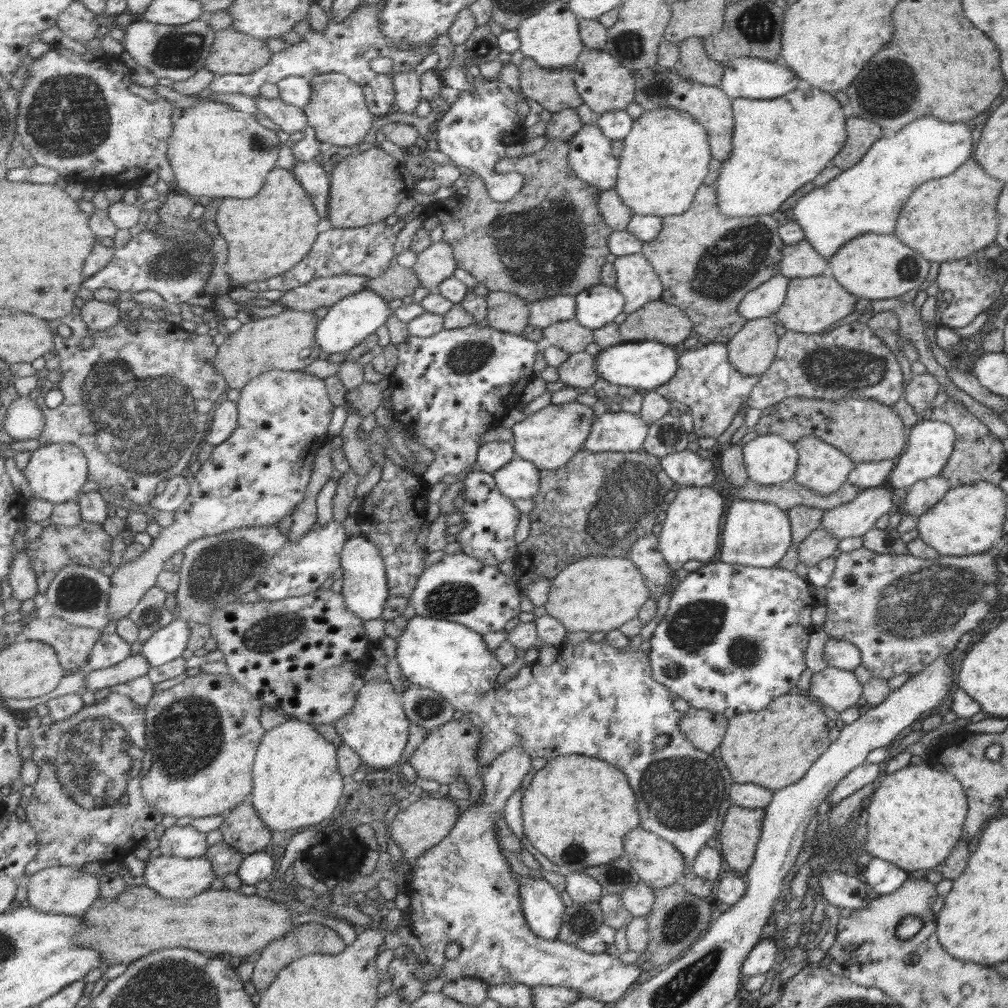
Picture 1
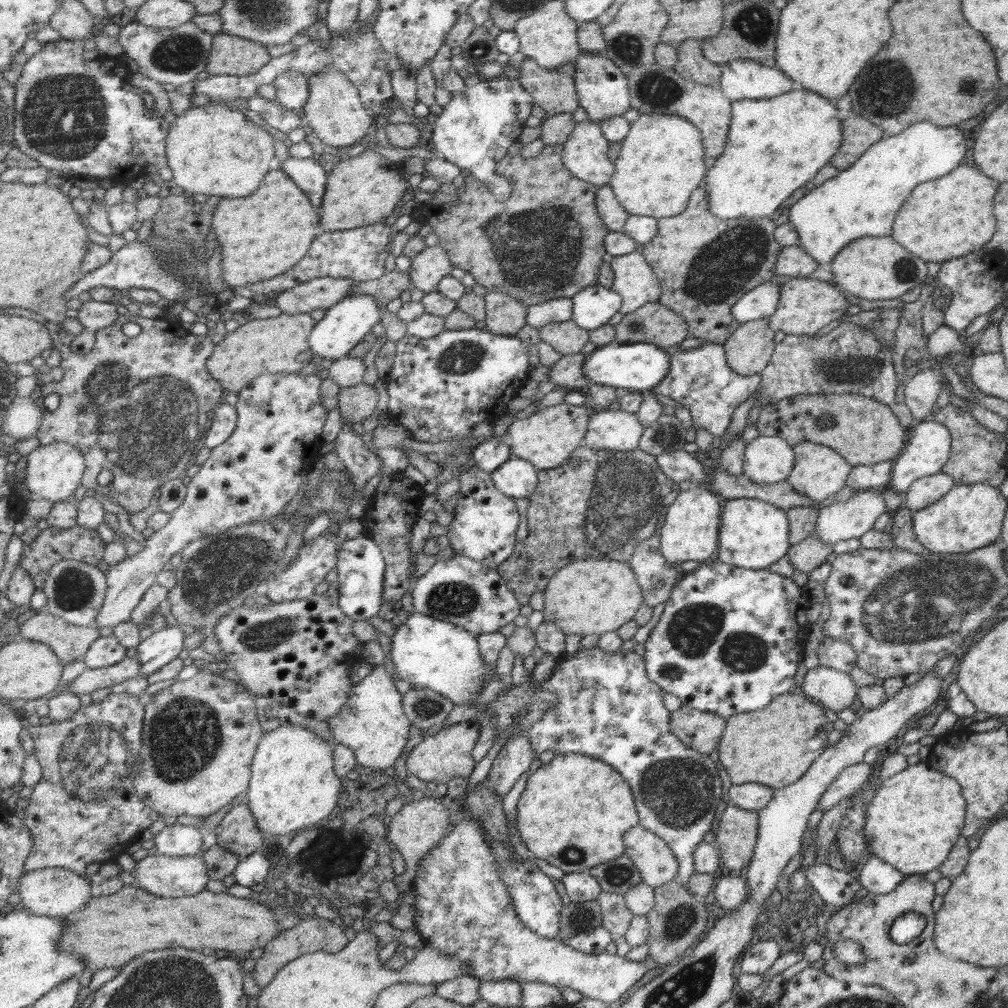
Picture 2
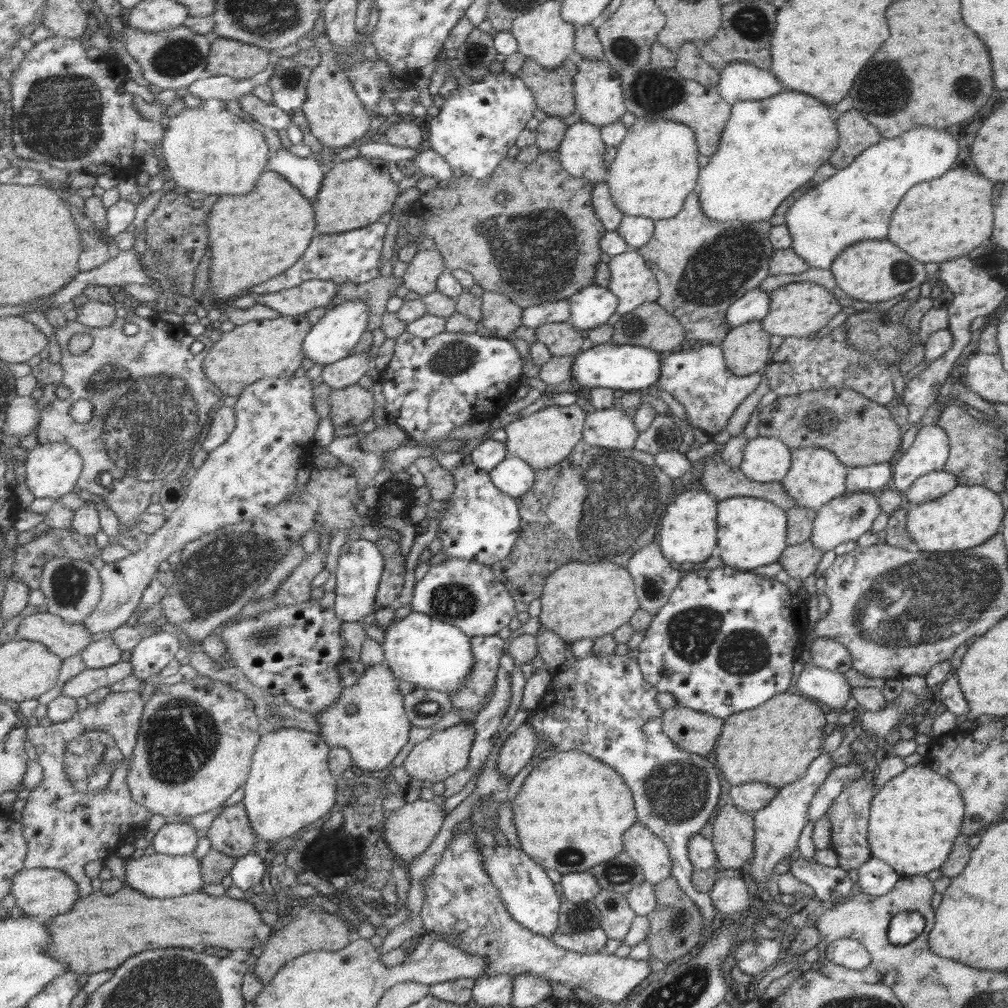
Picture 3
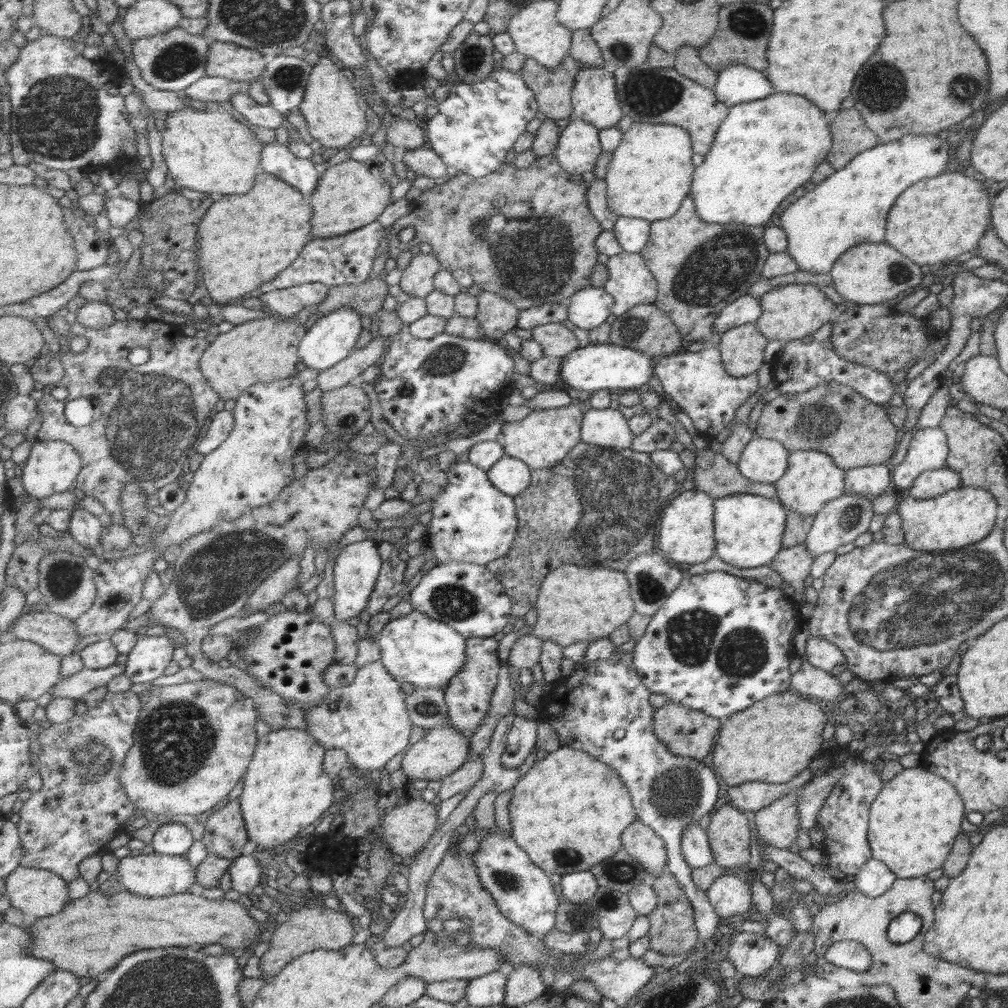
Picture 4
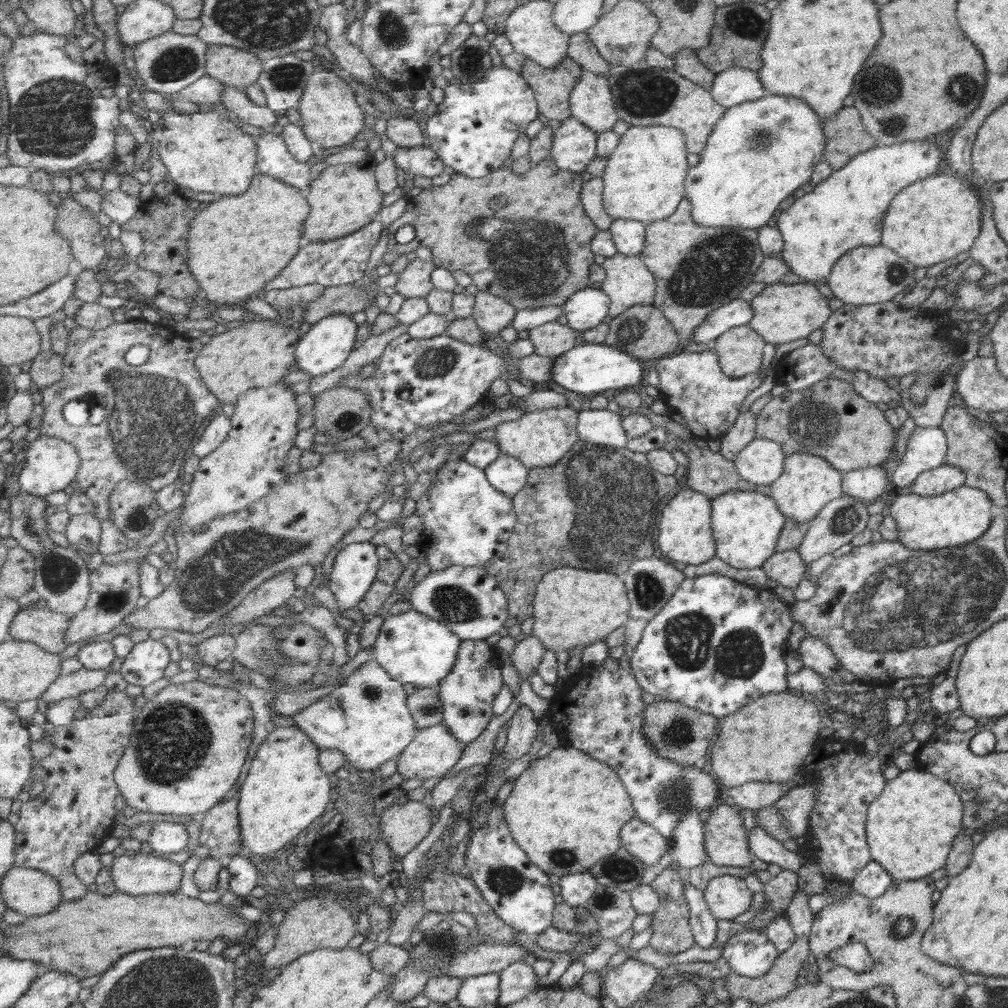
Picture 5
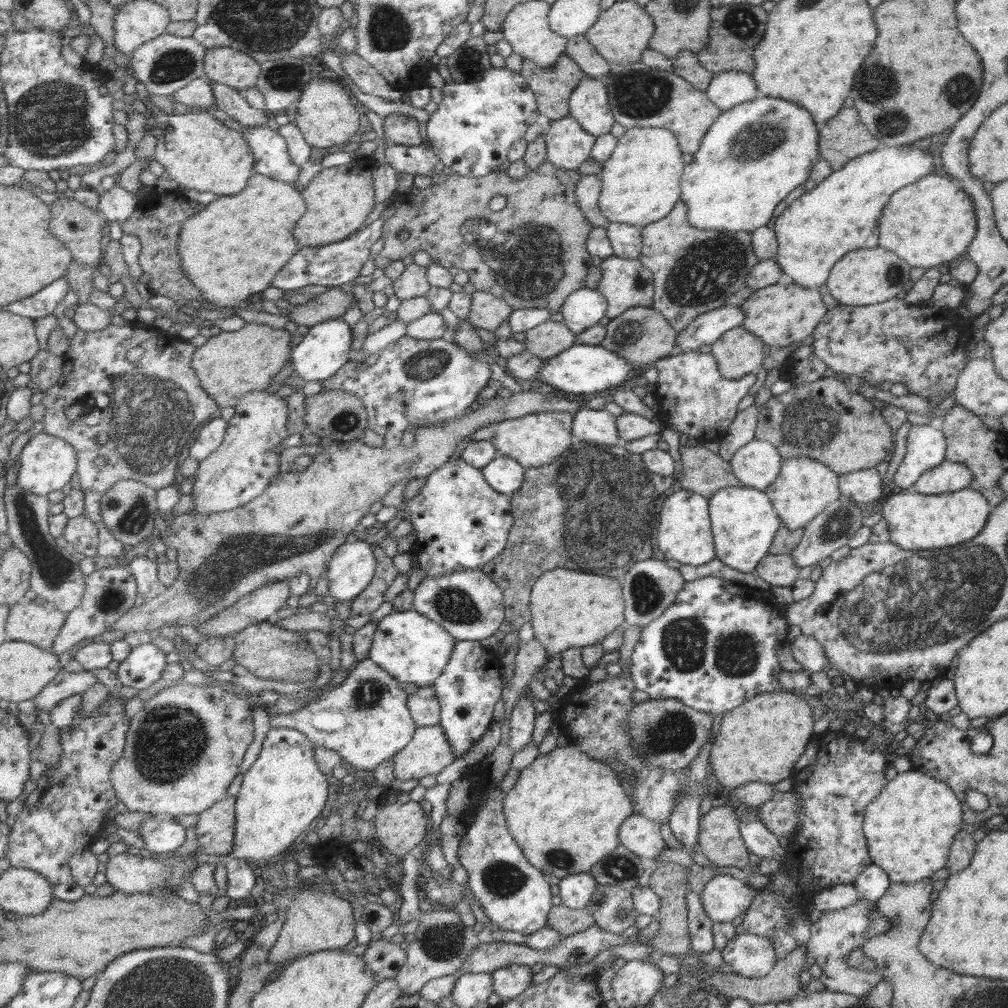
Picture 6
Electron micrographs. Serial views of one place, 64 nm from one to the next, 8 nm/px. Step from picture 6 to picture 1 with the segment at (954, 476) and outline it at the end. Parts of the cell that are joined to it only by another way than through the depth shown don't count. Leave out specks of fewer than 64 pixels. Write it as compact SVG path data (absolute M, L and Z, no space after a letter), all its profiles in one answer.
M941 476L923 478L907 488L905 496L900 498L897 509L907 516L921 516L927 512L949 489L949 482Z

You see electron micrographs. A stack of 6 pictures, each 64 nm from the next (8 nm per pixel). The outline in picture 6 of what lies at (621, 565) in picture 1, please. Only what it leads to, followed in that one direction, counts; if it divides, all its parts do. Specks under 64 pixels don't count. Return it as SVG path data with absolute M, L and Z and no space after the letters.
M551 570L543 574L531 594L534 632L550 655L601 643L626 622L625 610L622 580L577 570Z

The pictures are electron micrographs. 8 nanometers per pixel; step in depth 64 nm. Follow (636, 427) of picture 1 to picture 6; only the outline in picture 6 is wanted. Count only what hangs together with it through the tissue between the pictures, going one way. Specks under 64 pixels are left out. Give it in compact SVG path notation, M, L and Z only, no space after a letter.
M580 408L575 413L573 434L581 441L587 441L609 446L623 445L617 425L618 417L607 410Z

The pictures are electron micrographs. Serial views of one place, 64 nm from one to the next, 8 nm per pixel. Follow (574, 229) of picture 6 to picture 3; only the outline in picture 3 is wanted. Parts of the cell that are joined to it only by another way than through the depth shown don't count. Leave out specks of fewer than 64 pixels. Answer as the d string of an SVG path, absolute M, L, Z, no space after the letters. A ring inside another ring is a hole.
M549 150L548 152L542 152L542 154L533 162L526 162L517 160L517 158L505 158L501 161L501 165L495 170L495 173L487 178L487 180L480 180L465 173L457 179L451 181L451 184L447 188L437 188L429 193L422 194L417 202L415 208L415 214L411 216L409 224L399 226L397 228L395 236L394 249L400 252L401 248L409 243L420 241L423 238L432 238L435 244L435 248L440 249L445 257L445 265L451 272L455 269L467 270L476 279L478 285L484 291L497 292L511 298L515 303L522 307L530 307L543 304L544 302L555 302L563 299L570 299L578 294L582 289L587 289L589 286L596 285L596 274L598 270L598 264L601 263L601 242L603 236L607 234L607 227L598 218L598 214L594 208L594 190L596 186L593 182L590 182L587 178L578 178L571 175L570 172L562 166L561 155L558 150ZM504 193L505 200L497 202L497 194ZM422 236L422 237L421 237Z

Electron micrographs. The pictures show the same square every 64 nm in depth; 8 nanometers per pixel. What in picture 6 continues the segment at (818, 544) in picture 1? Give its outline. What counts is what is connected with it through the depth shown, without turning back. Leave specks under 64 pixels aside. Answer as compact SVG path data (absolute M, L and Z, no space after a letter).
M791 554L765 555L755 564L755 573L771 586L791 587L799 574Z

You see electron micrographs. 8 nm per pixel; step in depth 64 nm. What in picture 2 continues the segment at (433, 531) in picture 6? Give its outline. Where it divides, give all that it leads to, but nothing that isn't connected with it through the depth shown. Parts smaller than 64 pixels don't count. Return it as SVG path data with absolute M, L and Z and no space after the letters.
M476 465L463 469L459 480L461 490L449 524L447 536L454 554L467 555L481 561L487 567L501 566L516 551L519 510L515 499L503 494L495 484L490 472Z

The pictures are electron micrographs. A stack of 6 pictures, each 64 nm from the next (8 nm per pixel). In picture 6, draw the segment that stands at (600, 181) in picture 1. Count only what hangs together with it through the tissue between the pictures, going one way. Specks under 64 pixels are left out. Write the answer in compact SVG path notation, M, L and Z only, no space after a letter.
M571 116L547 124L542 134L545 135L548 143L548 160L562 170L578 171L579 166L583 166L585 160L592 158L592 152L597 142L595 135L589 133L587 129L583 129L583 125Z

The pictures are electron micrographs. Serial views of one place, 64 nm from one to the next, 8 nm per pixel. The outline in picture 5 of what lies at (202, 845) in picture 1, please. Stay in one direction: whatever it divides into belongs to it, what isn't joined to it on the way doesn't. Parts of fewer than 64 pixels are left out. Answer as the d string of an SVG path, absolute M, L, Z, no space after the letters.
M162 818L152 824L148 842L157 852L165 854L183 852L189 846L189 832L183 823Z

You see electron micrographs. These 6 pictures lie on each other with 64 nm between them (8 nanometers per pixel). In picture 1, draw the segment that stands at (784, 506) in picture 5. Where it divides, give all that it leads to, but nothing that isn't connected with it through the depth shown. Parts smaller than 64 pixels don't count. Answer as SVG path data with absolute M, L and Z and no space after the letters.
M807 435L793 443L797 451L795 482L821 495L835 492L853 470L854 462L819 437Z

